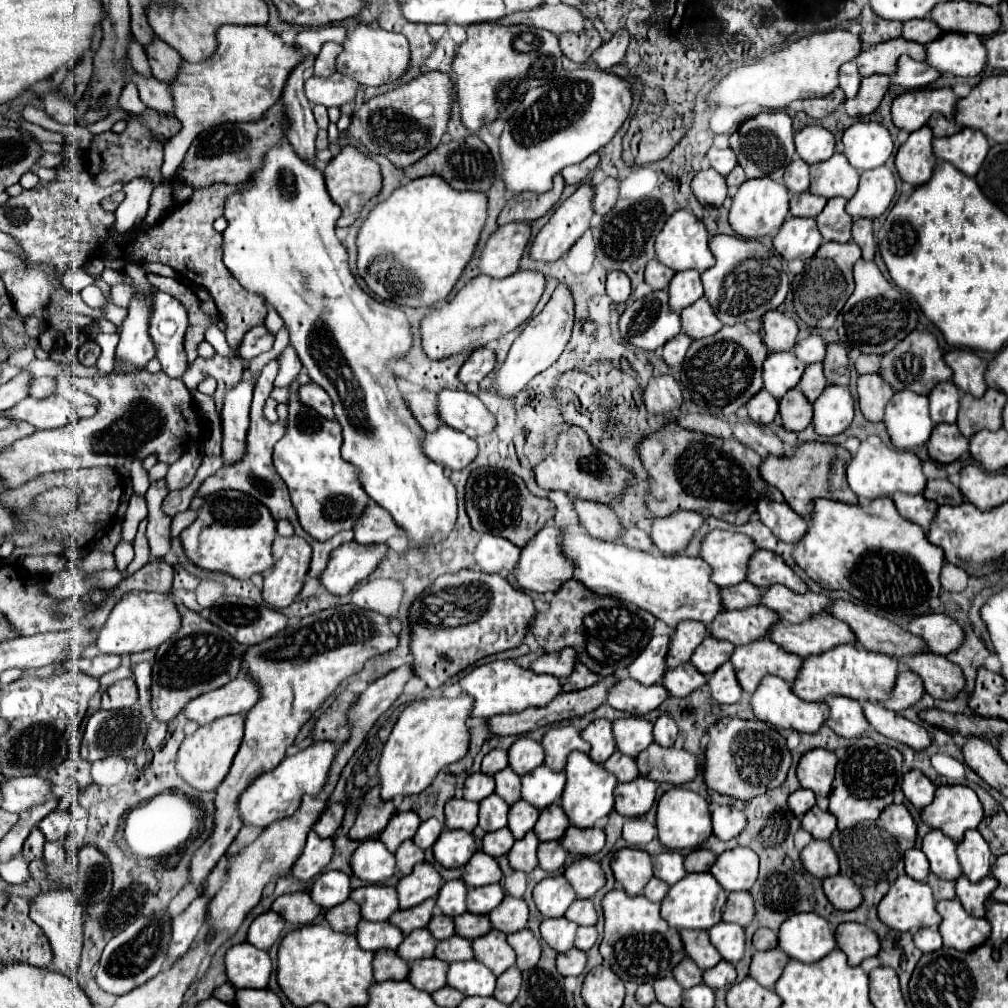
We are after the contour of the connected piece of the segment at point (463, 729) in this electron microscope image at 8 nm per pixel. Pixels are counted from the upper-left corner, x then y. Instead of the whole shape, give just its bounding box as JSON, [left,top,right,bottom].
[378,695,472,801]

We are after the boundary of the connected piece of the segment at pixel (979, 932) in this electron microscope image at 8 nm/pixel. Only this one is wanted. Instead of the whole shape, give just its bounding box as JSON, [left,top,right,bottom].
[936,899,992,951]

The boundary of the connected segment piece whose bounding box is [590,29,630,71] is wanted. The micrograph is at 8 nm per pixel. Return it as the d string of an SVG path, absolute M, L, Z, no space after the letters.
M620 29L612 35L612 39L604 45L600 45L594 53L592 53L592 63L596 65L596 69L600 71L608 71L610 67L618 65L624 59L626 47L630 43L630 33L626 29Z

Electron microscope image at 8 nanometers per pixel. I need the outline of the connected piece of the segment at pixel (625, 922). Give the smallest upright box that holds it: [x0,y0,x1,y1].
[600,889,686,985]

